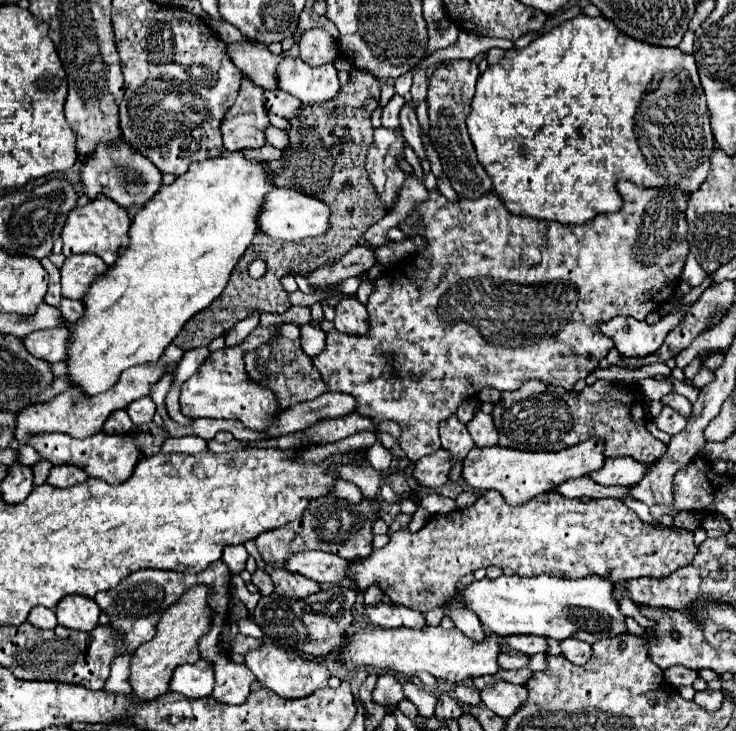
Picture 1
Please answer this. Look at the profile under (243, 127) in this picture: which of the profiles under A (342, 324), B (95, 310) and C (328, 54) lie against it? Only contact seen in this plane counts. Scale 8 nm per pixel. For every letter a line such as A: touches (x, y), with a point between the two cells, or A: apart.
A: apart
B: touches (234, 150)
C: apart

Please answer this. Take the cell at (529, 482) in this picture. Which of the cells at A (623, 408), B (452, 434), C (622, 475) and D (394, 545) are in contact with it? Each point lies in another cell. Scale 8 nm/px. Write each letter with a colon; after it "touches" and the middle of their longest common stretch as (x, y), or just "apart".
A: touches (558, 448)
B: touches (468, 452)
C: touches (600, 468)
D: touches (523, 503)

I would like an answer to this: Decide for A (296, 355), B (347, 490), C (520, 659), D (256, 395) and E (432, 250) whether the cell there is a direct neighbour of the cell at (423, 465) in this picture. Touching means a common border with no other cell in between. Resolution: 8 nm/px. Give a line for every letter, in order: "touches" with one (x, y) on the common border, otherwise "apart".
A: apart
B: apart
C: apart
D: apart
E: touches (428, 454)

